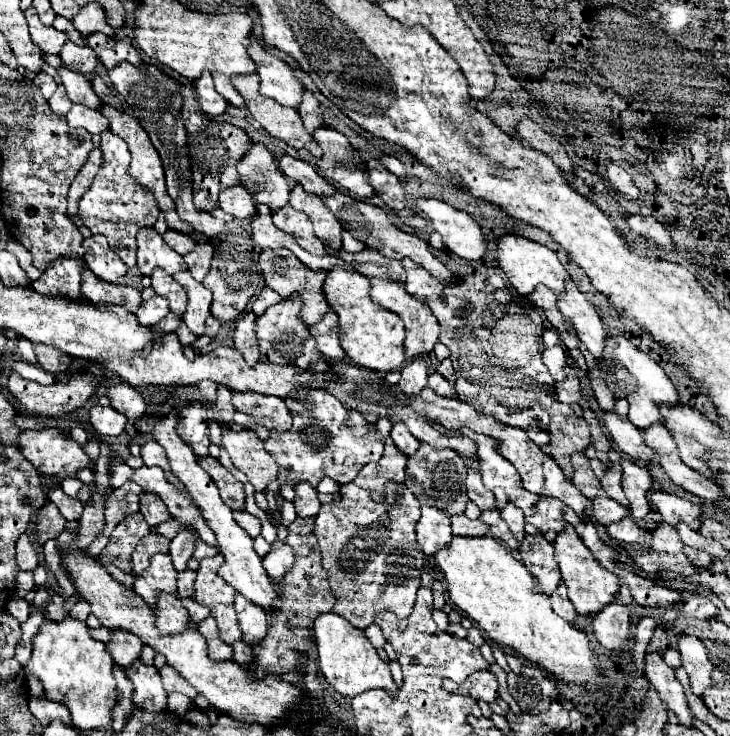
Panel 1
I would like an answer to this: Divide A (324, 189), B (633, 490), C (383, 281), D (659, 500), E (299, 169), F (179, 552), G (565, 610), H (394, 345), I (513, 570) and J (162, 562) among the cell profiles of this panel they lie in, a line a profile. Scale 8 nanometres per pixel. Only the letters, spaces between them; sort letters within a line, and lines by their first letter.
A E
B
C
D
F
G
H
I
J

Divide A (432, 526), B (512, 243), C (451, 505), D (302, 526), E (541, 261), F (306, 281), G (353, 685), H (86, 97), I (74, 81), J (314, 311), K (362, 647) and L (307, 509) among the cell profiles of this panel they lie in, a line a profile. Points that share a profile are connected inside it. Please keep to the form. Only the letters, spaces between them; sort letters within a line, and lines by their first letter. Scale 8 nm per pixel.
A
B E
C
D
F J
G K
H I
L

